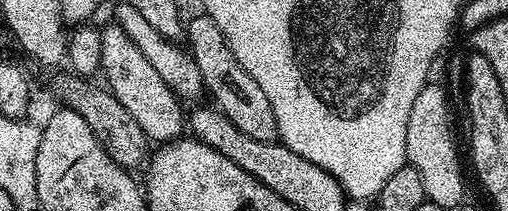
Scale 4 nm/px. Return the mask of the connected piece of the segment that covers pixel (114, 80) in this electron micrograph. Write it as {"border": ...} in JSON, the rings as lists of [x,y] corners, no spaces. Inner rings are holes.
{"border":[[[118,25],[104,26],[101,30],[101,61],[99,62],[105,86],[111,94],[129,109],[129,114],[141,125],[152,144],[162,145],[172,143],[180,138],[185,131],[184,104],[178,95],[169,89],[169,85],[161,79],[160,74],[149,65],[149,60],[141,55],[137,45],[126,35],[125,30]]]}

